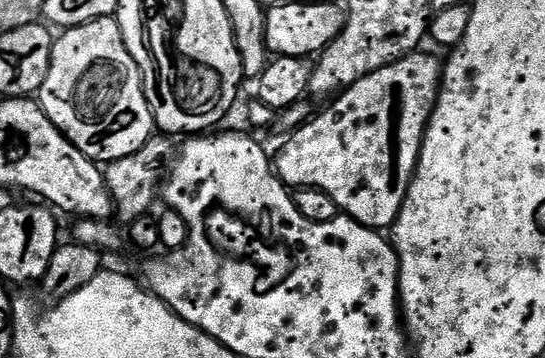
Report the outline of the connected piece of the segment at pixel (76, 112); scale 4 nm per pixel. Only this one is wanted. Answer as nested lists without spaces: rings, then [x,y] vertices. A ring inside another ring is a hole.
[[[115,17],[70,26],[52,43],[50,72],[38,101],[46,116],[84,155],[97,164],[134,156],[154,137],[144,78],[122,40]]]

